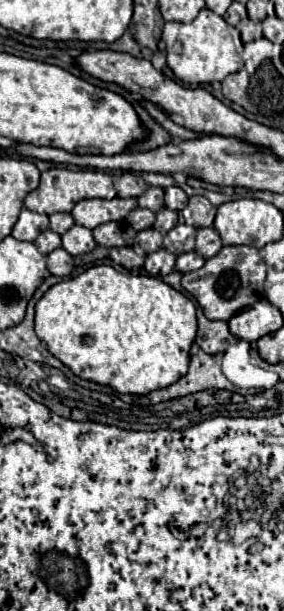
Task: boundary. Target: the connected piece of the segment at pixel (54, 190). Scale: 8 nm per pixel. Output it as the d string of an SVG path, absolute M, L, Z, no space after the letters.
M50 168L42 172L40 178L40 186L36 190L32 190L26 200L24 206L32 212L40 212L40 214L56 214L56 212L70 212L74 208L76 202L86 200L86 198L104 198L104 200L112 200L116 198L116 190L112 186L112 178L110 174L102 172L102 170L68 170L68 168Z

